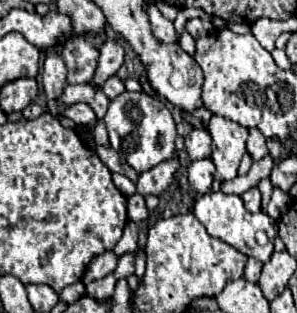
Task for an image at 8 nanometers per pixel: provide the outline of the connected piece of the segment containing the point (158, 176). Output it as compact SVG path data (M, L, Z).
M168 160L164 164L158 164L156 168L148 170L148 172L142 172L136 186L138 186L138 194L142 196L160 196L168 186L170 182L174 180L174 174L178 170L178 160Z

